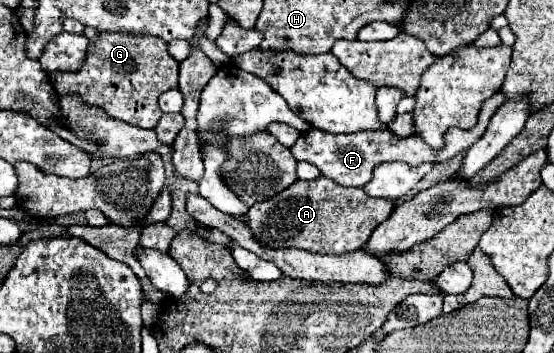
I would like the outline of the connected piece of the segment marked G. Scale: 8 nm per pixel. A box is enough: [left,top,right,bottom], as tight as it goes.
[51,34,179,128]

